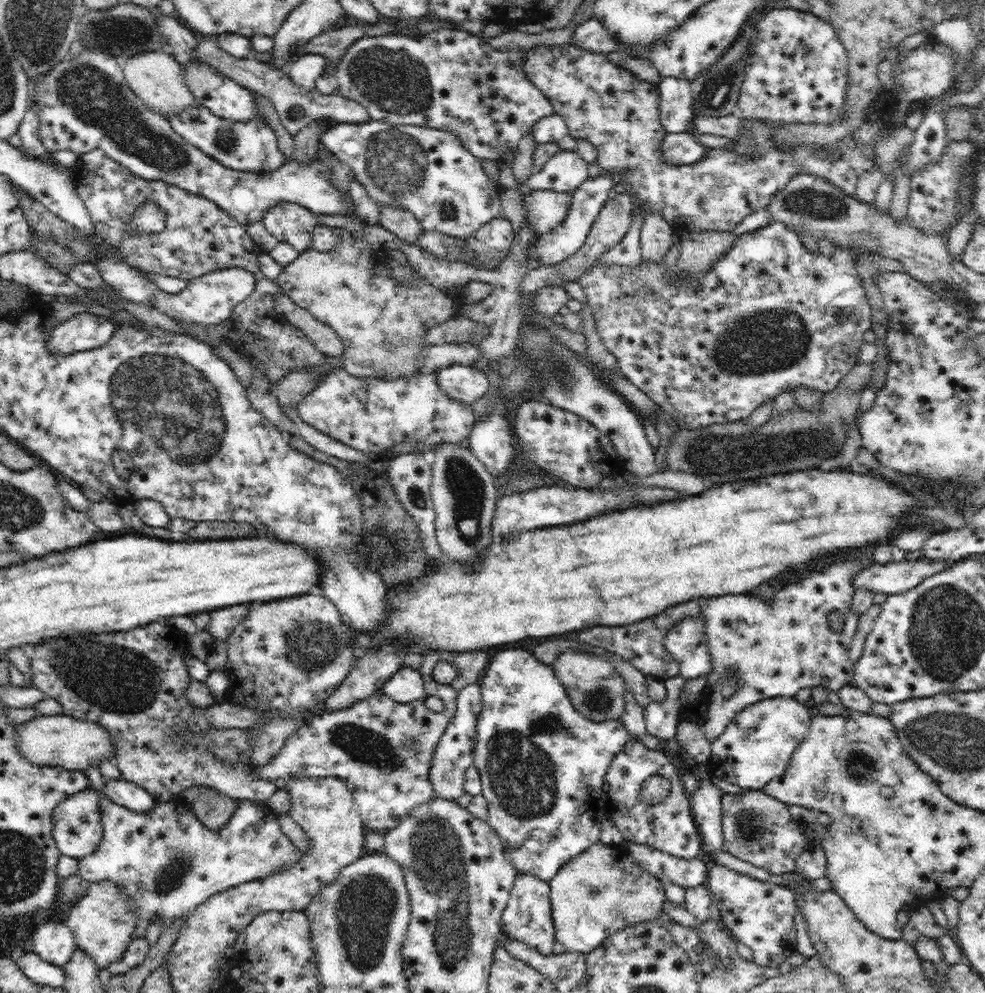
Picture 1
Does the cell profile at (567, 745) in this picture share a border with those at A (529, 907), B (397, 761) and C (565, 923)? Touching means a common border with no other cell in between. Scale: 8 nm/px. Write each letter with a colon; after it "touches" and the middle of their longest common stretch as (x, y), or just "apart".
A: touches (533, 876)
B: touches (485, 668)
C: touches (569, 859)

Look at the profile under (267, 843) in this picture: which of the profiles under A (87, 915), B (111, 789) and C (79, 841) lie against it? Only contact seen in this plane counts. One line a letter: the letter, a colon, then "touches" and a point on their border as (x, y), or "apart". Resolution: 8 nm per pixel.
A: touches (124, 892)
B: touches (127, 807)
C: touches (102, 830)

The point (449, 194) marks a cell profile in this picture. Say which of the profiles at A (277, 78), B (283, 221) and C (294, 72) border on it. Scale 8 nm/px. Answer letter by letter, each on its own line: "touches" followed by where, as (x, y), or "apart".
A: touches (355, 123)
B: apart
C: apart

